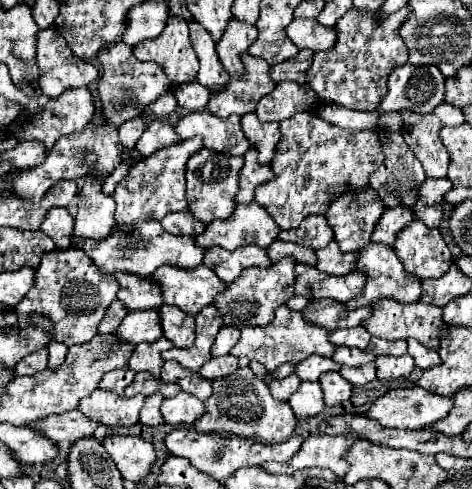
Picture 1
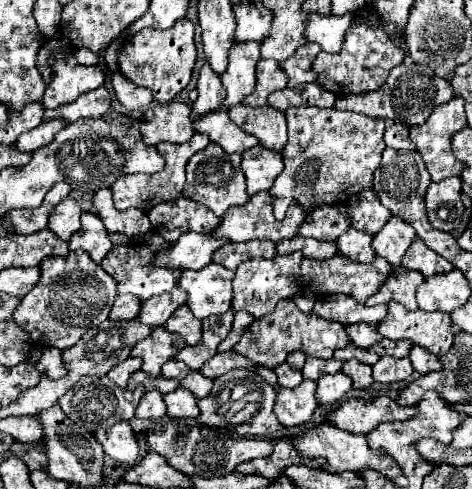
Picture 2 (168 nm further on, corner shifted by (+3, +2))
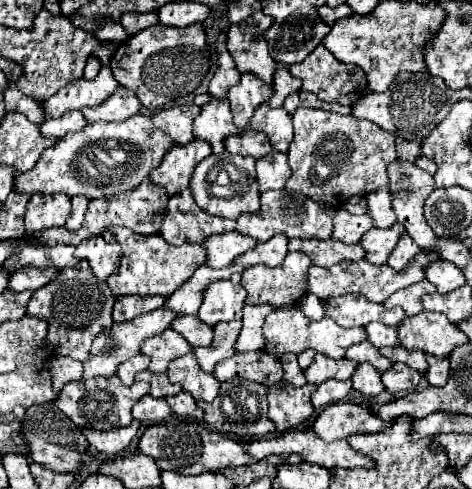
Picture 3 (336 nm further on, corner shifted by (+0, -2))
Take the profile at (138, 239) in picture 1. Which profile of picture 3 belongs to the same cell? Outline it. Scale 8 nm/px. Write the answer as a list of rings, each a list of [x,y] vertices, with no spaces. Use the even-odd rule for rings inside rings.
[[[232,231],[232,233],[206,237],[200,245],[206,249],[206,265],[212,269],[222,269],[228,267],[234,261],[234,257],[238,257],[240,253],[252,249],[256,241],[252,241],[252,237],[248,235],[240,235]]]

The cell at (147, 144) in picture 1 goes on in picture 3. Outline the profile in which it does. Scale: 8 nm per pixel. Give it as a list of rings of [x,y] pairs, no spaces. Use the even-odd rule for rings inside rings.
[[[180,105],[180,107],[166,107],[158,109],[152,117],[152,123],[170,135],[176,145],[186,145],[194,139],[192,133],[192,119],[200,113],[196,105]]]

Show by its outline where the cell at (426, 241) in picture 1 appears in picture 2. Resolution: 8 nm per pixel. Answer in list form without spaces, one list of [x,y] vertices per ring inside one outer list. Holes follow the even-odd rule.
[[[415,237],[415,241],[409,247],[409,251],[405,253],[401,265],[405,269],[415,269],[415,271],[423,273],[423,277],[433,277],[433,275],[449,273],[453,269],[453,265],[447,259],[443,259],[441,255],[431,251],[419,237]]]

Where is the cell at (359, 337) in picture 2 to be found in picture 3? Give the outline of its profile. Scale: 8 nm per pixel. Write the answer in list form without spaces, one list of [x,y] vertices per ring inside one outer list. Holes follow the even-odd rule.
[[[368,323],[366,325],[366,333],[368,333],[368,341],[380,349],[380,347],[398,347],[398,339],[396,339],[396,327],[386,327],[382,323]]]

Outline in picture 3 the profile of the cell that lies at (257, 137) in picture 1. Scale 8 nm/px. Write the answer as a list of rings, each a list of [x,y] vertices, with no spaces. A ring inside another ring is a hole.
[[[260,105],[250,119],[250,127],[266,133],[276,151],[288,151],[292,143],[292,117],[286,113],[286,109],[272,109],[268,105]]]

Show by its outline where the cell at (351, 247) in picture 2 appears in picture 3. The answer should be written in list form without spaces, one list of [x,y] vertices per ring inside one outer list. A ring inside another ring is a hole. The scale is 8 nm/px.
[[[400,223],[388,229],[370,229],[368,233],[364,233],[360,239],[360,245],[366,251],[364,259],[372,265],[384,265],[402,233],[404,233],[404,227]]]

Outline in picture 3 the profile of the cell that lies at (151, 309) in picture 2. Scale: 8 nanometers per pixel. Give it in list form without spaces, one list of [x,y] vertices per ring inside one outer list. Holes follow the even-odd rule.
[[[202,265],[180,289],[176,289],[176,293],[172,293],[172,297],[166,299],[164,305],[178,315],[196,315],[202,301],[202,289],[206,289],[208,283],[216,279],[228,279],[234,273],[242,273],[242,271],[244,269],[240,269],[238,265],[228,265],[228,269],[216,269],[216,271],[206,269],[206,265]]]

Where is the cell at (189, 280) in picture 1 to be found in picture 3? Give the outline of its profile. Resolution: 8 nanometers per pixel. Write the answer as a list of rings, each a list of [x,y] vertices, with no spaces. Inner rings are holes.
[[[232,275],[226,281],[214,281],[204,289],[204,299],[198,317],[214,327],[220,321],[242,319],[244,287],[240,285],[240,275]]]

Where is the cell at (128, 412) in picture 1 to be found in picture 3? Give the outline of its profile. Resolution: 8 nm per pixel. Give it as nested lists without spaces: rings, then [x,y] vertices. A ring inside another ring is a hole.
[[[96,377],[96,379],[82,379],[82,381],[72,381],[68,383],[60,397],[56,399],[56,407],[68,415],[78,427],[82,429],[98,429],[98,431],[108,431],[108,429],[118,429],[126,427],[132,423],[132,405],[148,393],[150,385],[144,381],[136,381],[132,387],[124,387],[118,377]]]

